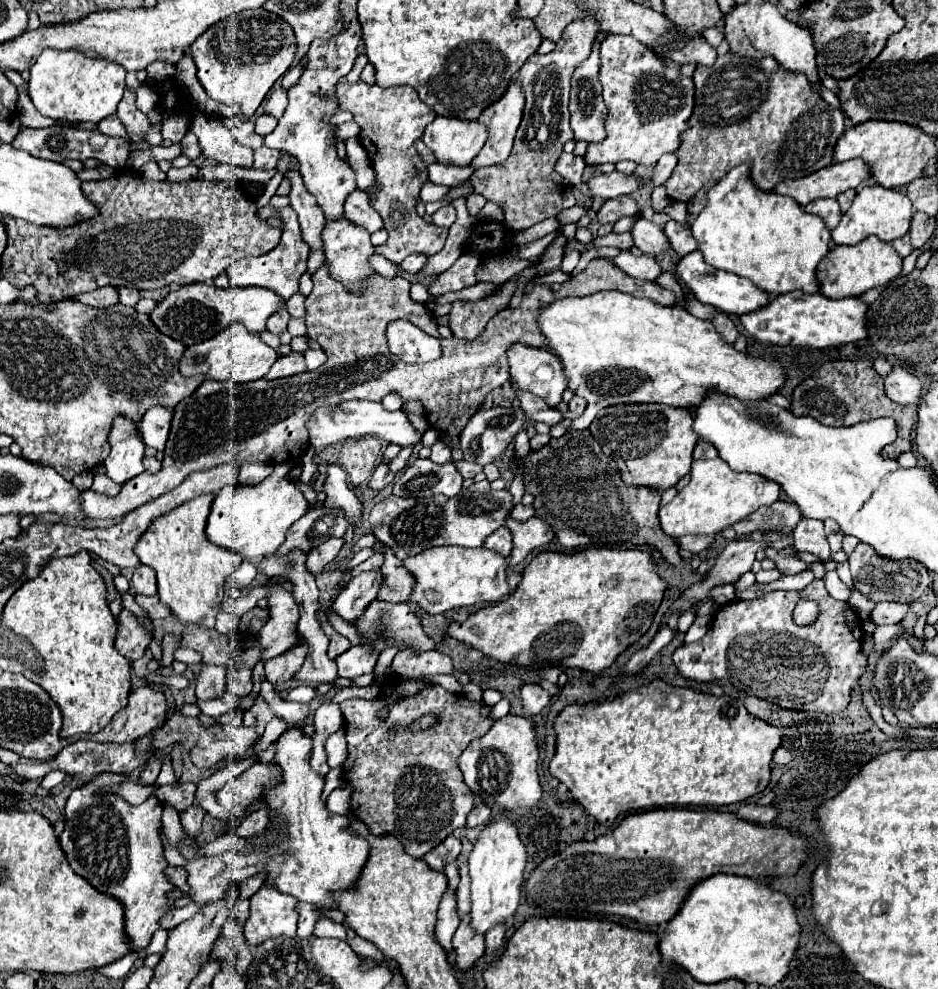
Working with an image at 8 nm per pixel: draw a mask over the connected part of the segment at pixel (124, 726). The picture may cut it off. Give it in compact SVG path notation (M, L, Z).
M140 687L130 693L128 705L114 715L112 723L106 729L98 733L86 733L84 737L98 743L134 741L158 729L164 723L164 717L166 717L164 693L154 691L150 687Z

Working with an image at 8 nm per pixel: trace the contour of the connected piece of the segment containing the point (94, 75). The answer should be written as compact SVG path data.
M46 49L30 69L30 99L46 117L64 119L70 123L100 123L104 117L116 113L124 93L124 75L126 69L118 67L114 61L86 57L78 49Z

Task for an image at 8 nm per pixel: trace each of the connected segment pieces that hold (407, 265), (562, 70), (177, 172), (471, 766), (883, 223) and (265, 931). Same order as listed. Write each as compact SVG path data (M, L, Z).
M410 255L410 257L406 257L400 263L400 269L406 271L406 273L410 273L410 275L416 275L424 267L424 263L426 263L426 257L424 255Z
M588 13L584 19L576 19L566 27L552 53L532 55L518 71L518 81L526 93L526 107L514 137L512 153L506 163L482 167L470 177L476 193L504 207L504 225L508 229L528 229L538 221L556 217L562 209L576 205L576 197L572 193L574 187L554 171L554 163L558 163L558 155L562 155L564 143L572 139L568 125L568 99L574 67L590 57L590 49L598 33L598 19Z
M188 165L183 168L172 167L167 172L167 180L171 182L182 182L189 179L197 178L198 168L195 165Z
M506 715L498 719L492 729L474 739L458 759L460 771L464 773L464 783L476 793L476 797L494 809L516 811L522 807L532 807L542 797L542 787L538 781L538 739L534 733L534 721L530 717Z
M870 183L866 187L860 189L860 193L856 195L852 207L842 215L840 223L836 229L832 229L832 241L836 245L856 245L860 241L864 241L870 235L876 235L878 239L890 243L902 235L908 233L910 221L912 221L912 203L910 199L894 189L886 189L878 183Z
M268 883L262 885L262 889L250 899L250 917L244 923L244 937L250 947L256 947L266 939L296 939L296 903L298 899L292 895L280 893Z

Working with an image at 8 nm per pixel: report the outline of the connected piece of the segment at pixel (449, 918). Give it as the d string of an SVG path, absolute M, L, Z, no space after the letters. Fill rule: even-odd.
M446 891L446 895L442 897L442 903L438 907L438 923L436 923L436 937L440 941L440 945L452 953L452 935L460 923L460 917L458 917L458 911L456 911L456 905L458 905L458 897L456 897L456 891Z

